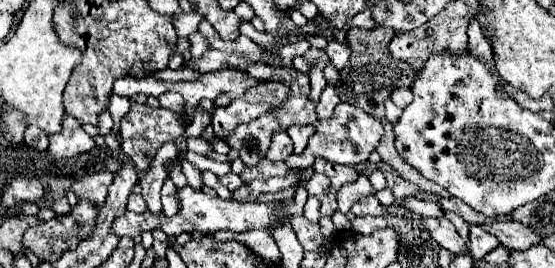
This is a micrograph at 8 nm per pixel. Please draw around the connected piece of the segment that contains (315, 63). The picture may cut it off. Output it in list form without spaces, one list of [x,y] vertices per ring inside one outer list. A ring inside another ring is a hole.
[[[310,47],[302,57],[304,57],[304,59],[308,61],[308,65],[310,65],[310,71],[308,71],[308,77],[310,77],[310,101],[312,101],[312,103],[318,103],[320,93],[322,93],[324,87],[326,87],[326,85],[324,85],[324,83],[326,83],[326,79],[324,79],[324,69],[326,69],[332,61],[328,59],[324,50],[314,47]]]

